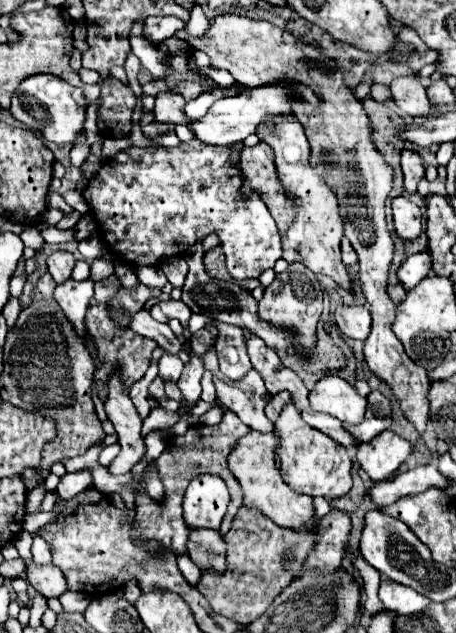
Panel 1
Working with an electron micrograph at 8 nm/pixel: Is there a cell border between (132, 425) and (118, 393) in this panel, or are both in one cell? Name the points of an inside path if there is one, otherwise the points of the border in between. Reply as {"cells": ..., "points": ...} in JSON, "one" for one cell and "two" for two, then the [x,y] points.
{"cells":"one","points":[[125,409]]}

